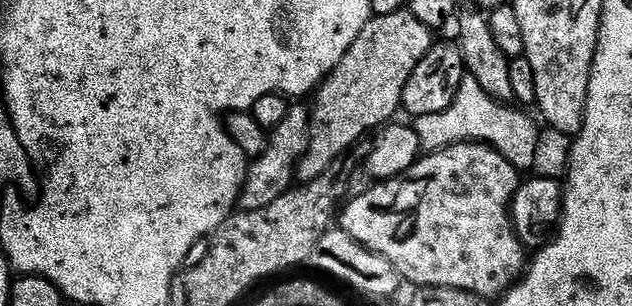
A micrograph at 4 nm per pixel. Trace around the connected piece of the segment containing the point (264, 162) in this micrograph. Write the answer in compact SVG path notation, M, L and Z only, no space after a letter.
M291 105L288 116L280 120L276 129L269 131L270 146L262 158L253 159L246 171L246 184L242 191L240 206L243 211L268 208L268 204L280 200L284 192L292 189L296 182L296 167L306 155L310 143L310 110L307 107Z

